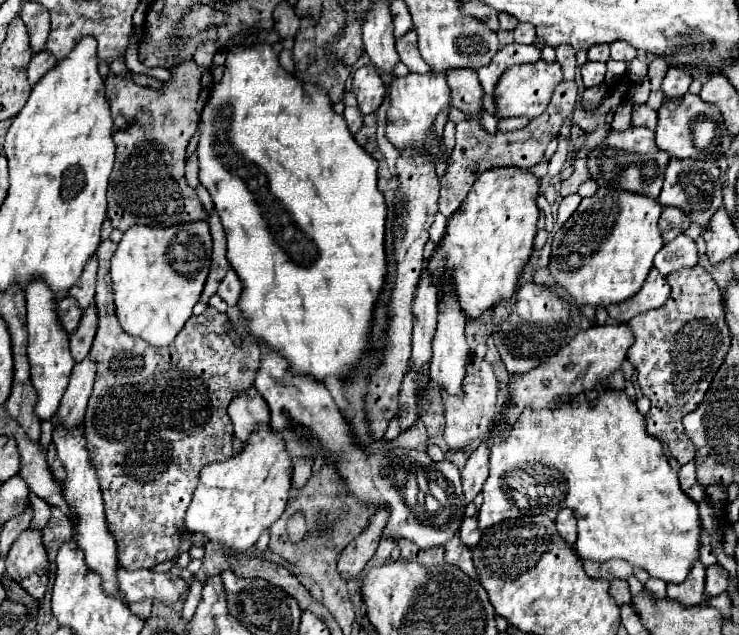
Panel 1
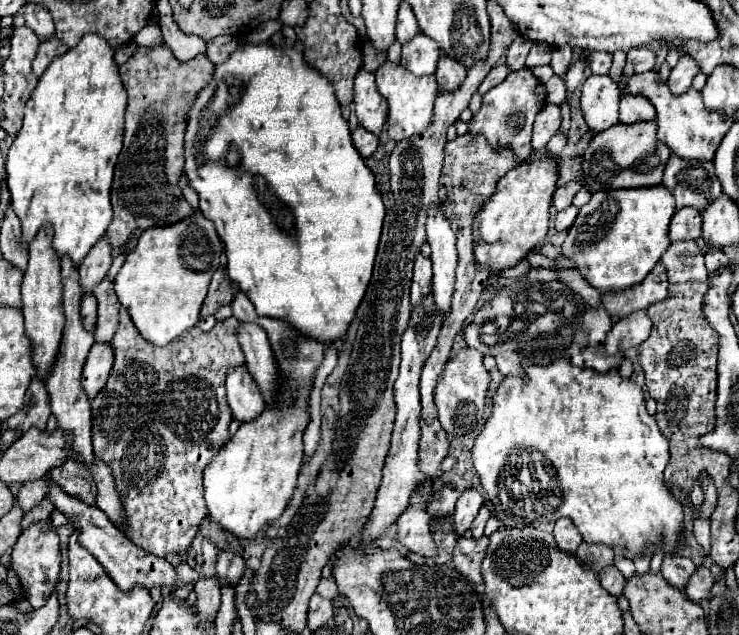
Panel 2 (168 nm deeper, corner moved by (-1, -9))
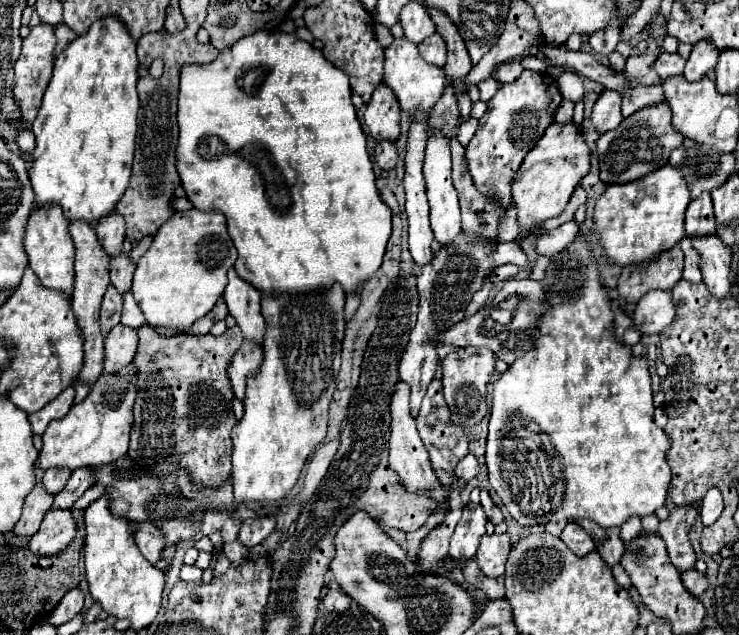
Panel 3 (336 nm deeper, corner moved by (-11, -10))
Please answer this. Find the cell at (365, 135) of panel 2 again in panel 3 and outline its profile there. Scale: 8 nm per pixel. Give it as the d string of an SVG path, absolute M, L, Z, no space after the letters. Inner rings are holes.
M381 141L375 147L375 161L383 171L393 171L397 165L397 147L391 141Z

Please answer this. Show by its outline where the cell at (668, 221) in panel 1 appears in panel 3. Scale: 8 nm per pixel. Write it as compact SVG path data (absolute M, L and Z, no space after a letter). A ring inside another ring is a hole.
M701 193L697 199L693 199L685 213L685 231L687 235L711 235L715 233L715 215L713 215L713 203L709 193Z

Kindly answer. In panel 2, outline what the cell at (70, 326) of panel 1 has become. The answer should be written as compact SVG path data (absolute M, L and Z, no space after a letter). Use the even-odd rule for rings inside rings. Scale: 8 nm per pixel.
M85 294L81 300L81 318L83 318L83 328L87 332L93 332L97 318L97 300L91 294Z

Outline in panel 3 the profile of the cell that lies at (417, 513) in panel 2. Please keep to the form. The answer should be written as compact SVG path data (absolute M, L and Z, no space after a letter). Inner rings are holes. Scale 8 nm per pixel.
M401 379L395 383L395 389L391 393L391 439L389 439L389 465L393 467L393 471L399 473L399 477L403 479L403 485L407 487L407 491L411 493L417 493L417 495L427 495L427 497L433 497L433 499L439 499L441 507L445 505L445 497L447 497L447 491L445 487L439 483L439 479L435 477L433 469L431 469L431 463L429 463L429 455L427 455L427 449L423 447L421 443L421 437L417 433L417 427L415 427L415 419L411 417L409 413L409 385L403 383Z

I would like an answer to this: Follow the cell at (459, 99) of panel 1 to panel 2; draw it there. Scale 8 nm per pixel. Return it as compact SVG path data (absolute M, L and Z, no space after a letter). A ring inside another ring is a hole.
M441 58L435 76L437 76L439 90L453 92L453 90L459 90L459 86L463 84L463 80L467 76L467 70L461 64L453 62L453 58Z

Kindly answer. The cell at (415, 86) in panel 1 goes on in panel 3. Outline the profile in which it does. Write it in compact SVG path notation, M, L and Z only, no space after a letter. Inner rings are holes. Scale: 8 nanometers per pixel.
M395 39L387 49L385 49L385 71L383 71L383 83L393 89L397 95L401 109L407 111L409 115L417 119L425 119L431 113L431 107L435 101L439 101L445 85L445 71L441 67L429 65L421 59L417 45L409 39Z

